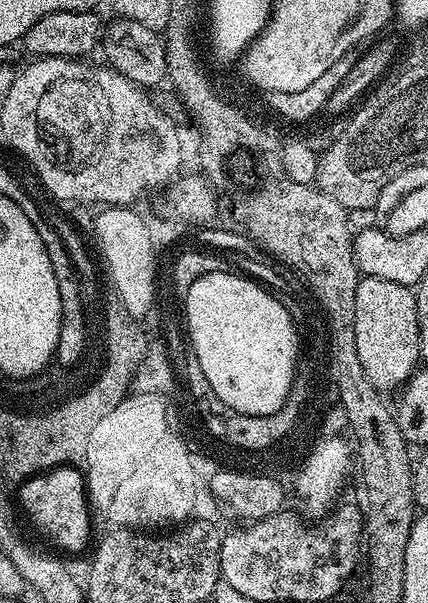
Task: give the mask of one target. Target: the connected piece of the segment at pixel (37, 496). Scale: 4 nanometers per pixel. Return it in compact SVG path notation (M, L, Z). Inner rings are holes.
M64 465L60 468L48 469L19 485L19 492L16 493L16 500L19 509L26 514L31 524L56 547L68 552L80 552L88 544L90 528L92 530L92 512L87 495L86 479L83 471L73 465Z

